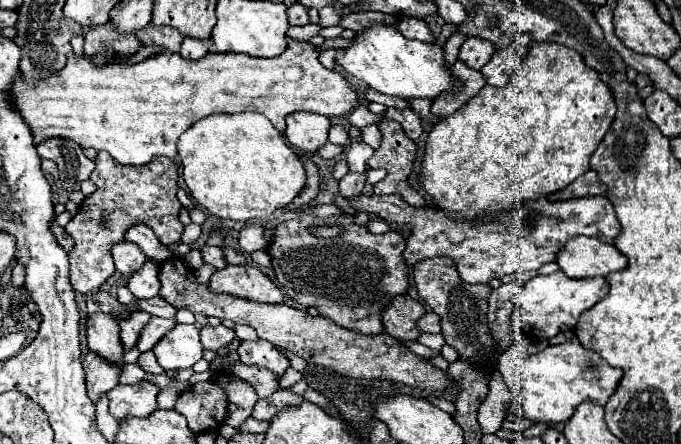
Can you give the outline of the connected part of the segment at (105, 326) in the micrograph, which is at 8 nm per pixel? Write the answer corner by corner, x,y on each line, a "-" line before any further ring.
90,313
86,323
88,347
90,351
102,355
110,363
122,367
122,341
120,341
120,327
118,321
108,313

